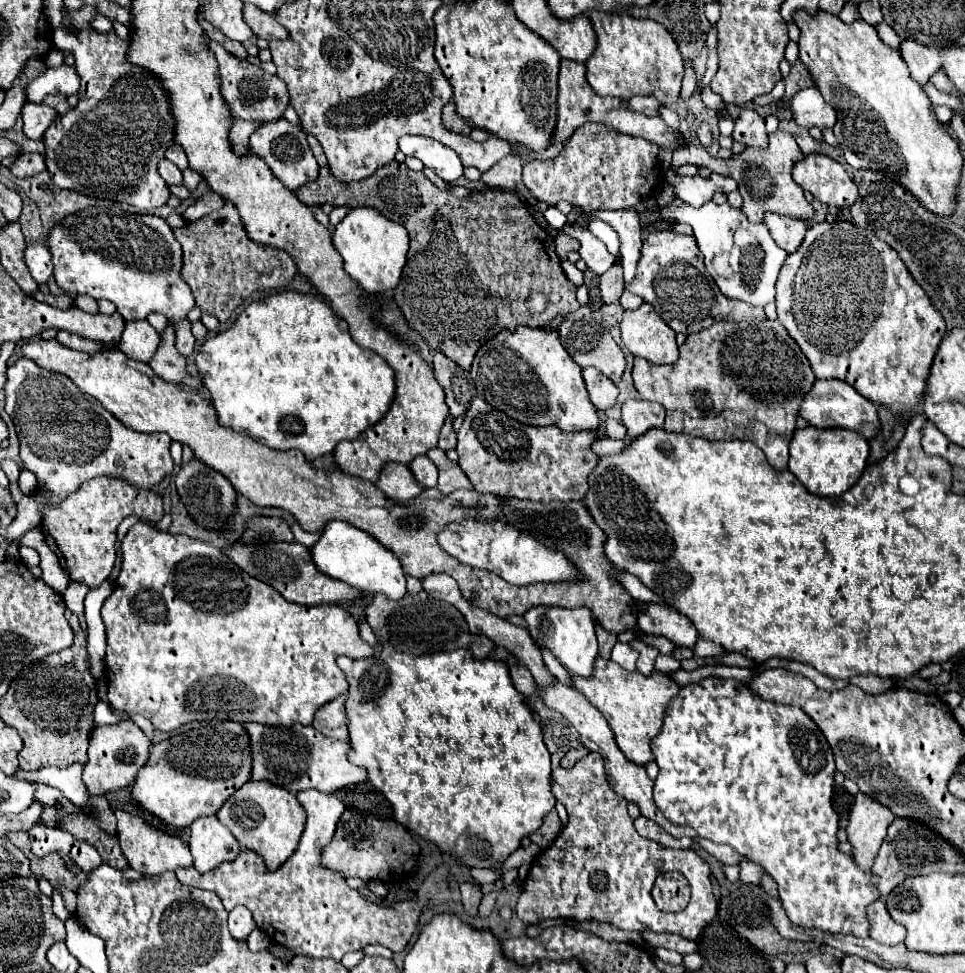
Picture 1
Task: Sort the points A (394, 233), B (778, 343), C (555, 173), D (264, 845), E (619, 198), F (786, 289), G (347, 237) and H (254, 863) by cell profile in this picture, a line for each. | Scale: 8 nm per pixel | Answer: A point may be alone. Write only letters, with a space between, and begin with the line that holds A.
A G
B
C E
D
F
H

